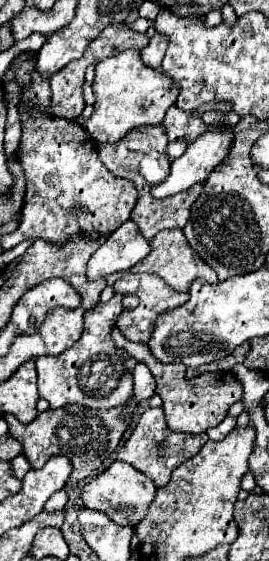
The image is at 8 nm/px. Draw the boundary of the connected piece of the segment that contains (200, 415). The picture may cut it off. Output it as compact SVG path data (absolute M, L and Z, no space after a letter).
M118 325L112 327L114 343L122 347L128 355L132 355L136 361L142 361L148 365L156 379L156 393L162 397L164 413L168 427L172 431L182 431L182 433L204 433L210 427L216 427L228 413L230 405L242 399L242 385L238 379L234 379L232 373L200 373L194 379L186 379L186 365L184 363L158 363L154 355L150 355L148 345L144 343L134 343L126 339L120 331Z

